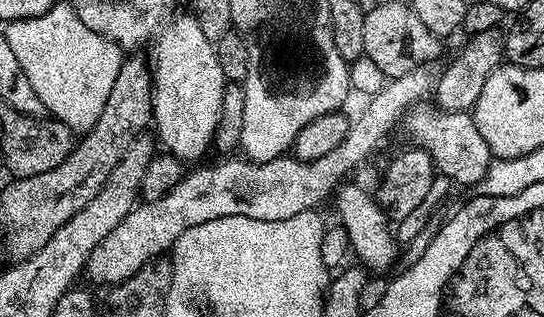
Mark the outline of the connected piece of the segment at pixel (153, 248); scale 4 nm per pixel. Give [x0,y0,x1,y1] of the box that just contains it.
[86,66,437,284]

